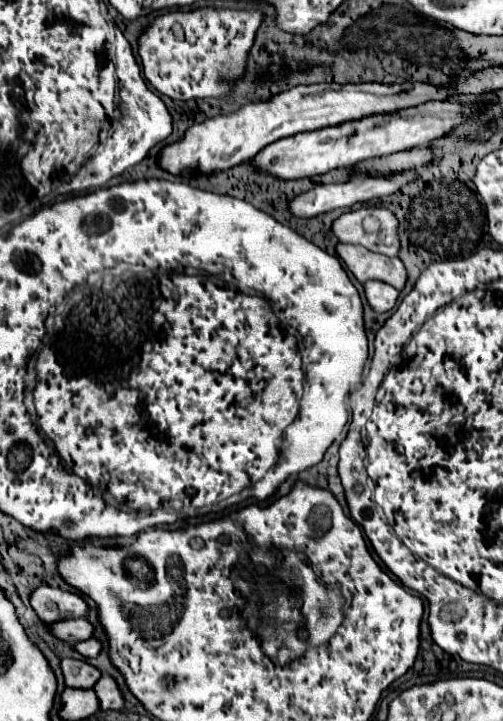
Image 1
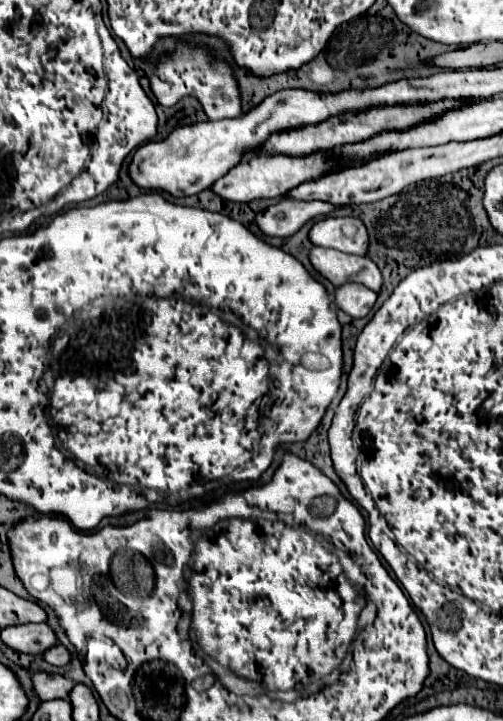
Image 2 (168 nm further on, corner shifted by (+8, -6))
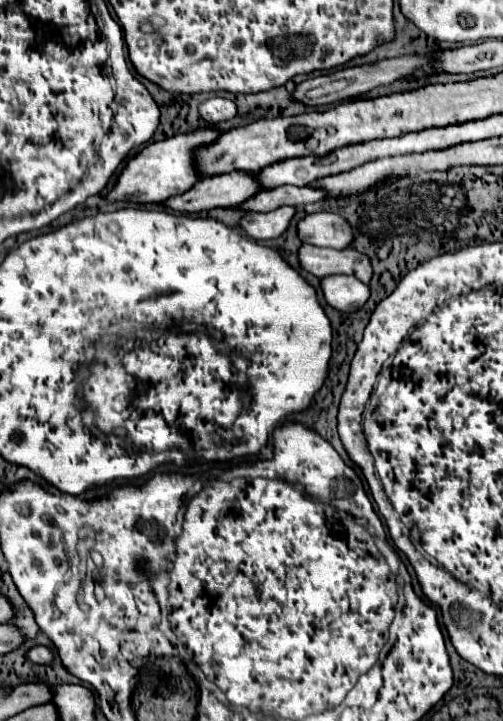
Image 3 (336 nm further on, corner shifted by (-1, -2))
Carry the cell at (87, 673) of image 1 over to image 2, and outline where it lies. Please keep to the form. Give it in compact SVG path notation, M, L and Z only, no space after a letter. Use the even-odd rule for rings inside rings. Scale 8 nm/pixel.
M39 671L33 675L33 687L35 687L37 695L41 697L41 701L67 699L73 685L75 683L63 675L53 675L53 673L45 673L45 671Z

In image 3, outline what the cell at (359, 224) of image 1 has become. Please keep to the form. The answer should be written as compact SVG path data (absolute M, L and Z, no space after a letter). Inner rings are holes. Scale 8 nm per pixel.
M310 213L302 217L296 225L298 239L302 243L330 247L330 249L344 249L350 245L350 225L336 213Z

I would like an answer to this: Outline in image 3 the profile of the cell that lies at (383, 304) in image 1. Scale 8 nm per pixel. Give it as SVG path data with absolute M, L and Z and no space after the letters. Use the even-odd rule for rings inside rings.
M352 275L324 277L320 279L320 287L326 303L344 313L358 311L370 297L370 289Z

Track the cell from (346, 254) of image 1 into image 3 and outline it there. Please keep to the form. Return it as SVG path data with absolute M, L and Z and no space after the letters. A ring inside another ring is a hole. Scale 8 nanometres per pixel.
M302 245L298 249L298 261L300 267L316 277L328 277L328 275L354 275L362 283L370 283L372 267L370 259L364 253L358 253L356 249L326 249L326 247L314 247L314 245Z

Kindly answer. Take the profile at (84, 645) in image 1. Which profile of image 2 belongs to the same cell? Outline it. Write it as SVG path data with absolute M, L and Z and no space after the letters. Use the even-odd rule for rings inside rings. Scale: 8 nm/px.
M55 645L55 647L47 649L43 657L45 657L47 663L51 663L55 667L63 667L63 665L71 663L71 653L65 647L61 647L61 645Z

